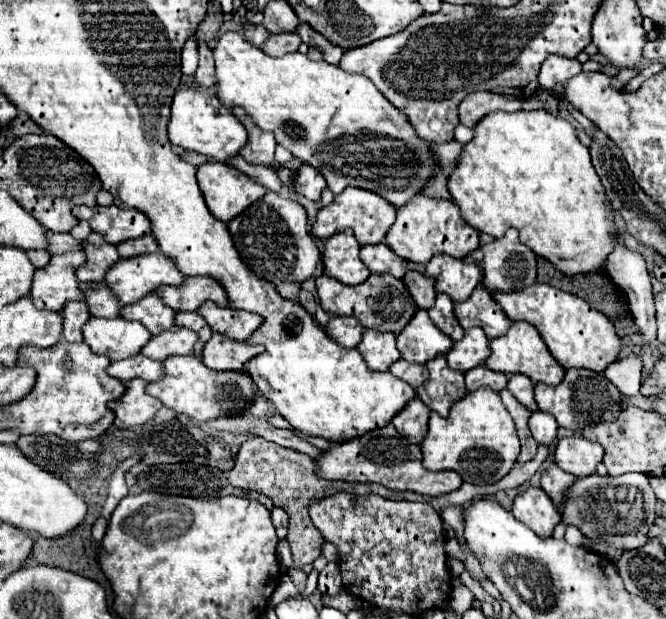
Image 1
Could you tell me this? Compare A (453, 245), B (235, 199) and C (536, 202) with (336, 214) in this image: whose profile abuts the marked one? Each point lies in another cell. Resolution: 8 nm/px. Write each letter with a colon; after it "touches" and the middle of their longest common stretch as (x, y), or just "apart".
A: touches (390, 225)
B: apart
C: apart

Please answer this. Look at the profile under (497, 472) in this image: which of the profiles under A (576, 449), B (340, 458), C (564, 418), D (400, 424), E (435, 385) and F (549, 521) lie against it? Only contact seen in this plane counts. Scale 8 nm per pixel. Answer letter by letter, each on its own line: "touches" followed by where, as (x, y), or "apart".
A: apart
B: touches (437, 470)
C: apart
D: touches (427, 428)
E: touches (450, 408)
F: apart

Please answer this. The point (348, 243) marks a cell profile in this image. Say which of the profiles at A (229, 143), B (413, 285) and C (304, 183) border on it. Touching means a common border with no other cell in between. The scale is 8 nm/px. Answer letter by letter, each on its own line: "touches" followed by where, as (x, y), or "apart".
A: apart
B: apart
C: apart

